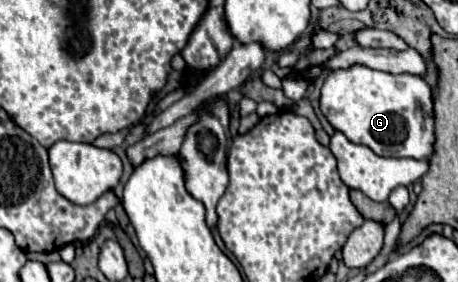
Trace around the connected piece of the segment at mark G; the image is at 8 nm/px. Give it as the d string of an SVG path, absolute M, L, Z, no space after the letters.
M362 65L330 73L322 85L320 109L336 131L342 131L350 143L370 147L382 157L428 159L434 145L432 91L422 77L392 75Z

